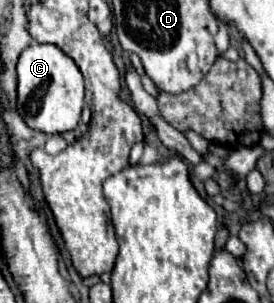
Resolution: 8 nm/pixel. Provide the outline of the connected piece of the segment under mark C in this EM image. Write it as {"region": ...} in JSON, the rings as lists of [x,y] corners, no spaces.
{"region":[[[33,42],[19,56],[17,76],[19,112],[29,128],[47,134],[61,134],[73,130],[79,124],[81,110],[85,106],[85,80],[77,64],[59,46]]]}

